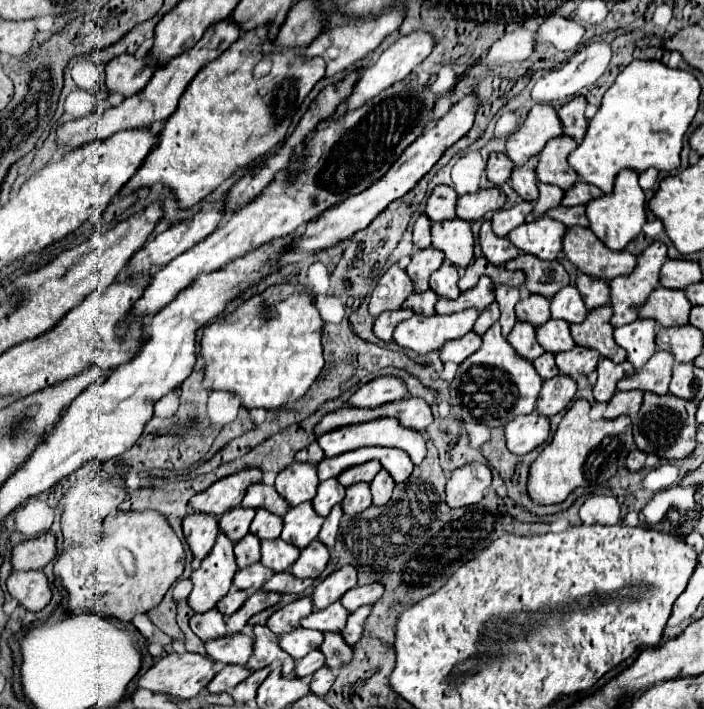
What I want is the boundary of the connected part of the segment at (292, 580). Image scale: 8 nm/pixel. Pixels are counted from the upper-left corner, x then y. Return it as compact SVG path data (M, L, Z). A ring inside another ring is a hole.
M278 572L274 574L274 578L270 578L266 584L264 584L264 590L272 590L272 592L280 592L280 594L300 594L304 592L308 586L314 584L314 578L296 578L294 574L290 572Z

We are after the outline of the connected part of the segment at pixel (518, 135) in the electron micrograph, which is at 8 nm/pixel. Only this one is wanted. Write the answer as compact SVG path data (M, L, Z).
M536 104L526 122L508 138L506 154L514 162L514 166L522 166L530 160L530 156L540 154L546 142L560 136L560 116L552 104Z

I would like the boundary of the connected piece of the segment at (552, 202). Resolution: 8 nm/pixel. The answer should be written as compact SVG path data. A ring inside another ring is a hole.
M538 182L538 190L540 190L540 196L538 200L534 202L534 216L540 218L544 216L550 208L558 206L562 202L562 190L558 186L552 186L552 184L544 184L544 182Z

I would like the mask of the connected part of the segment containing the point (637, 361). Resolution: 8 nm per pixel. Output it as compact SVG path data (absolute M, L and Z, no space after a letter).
M652 318L636 320L632 324L616 328L614 338L616 344L628 352L628 360L636 370L640 370L656 352L656 324L652 322Z

